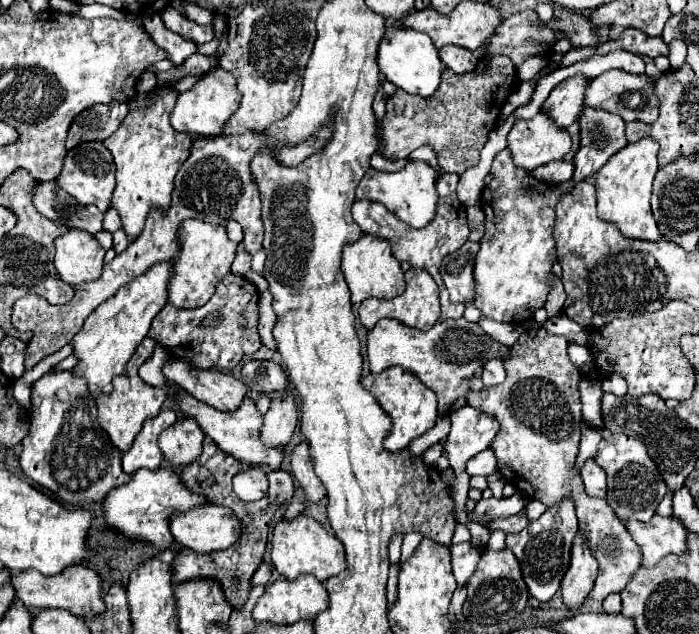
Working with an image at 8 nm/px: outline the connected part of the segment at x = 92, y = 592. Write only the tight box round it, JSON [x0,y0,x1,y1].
[11,565,105,617]

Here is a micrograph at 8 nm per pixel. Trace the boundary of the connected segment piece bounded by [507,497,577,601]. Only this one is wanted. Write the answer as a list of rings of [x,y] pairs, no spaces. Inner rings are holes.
[[[565,497],[559,503],[547,507],[547,511],[537,521],[529,523],[527,529],[523,529],[521,533],[507,535],[507,547],[515,553],[517,561],[521,563],[523,579],[529,587],[529,593],[537,601],[549,601],[559,589],[559,583],[569,567],[569,551],[575,531],[577,531],[575,503],[571,501],[571,497]]]

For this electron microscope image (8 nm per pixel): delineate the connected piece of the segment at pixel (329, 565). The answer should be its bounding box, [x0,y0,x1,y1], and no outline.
[273,517,345,583]

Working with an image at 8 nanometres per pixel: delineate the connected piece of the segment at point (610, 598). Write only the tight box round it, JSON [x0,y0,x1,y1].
[603,593,621,613]

